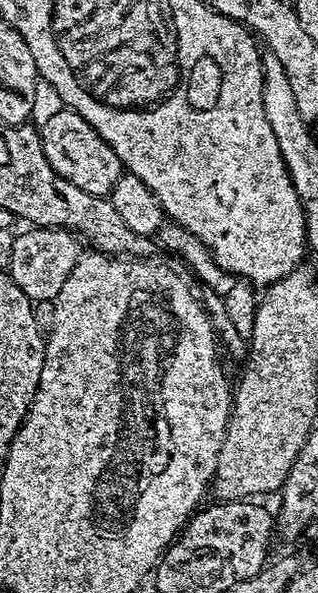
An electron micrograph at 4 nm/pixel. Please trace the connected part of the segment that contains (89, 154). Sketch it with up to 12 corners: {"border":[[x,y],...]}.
{"border":[[63,108],[40,126],[52,168],[103,196],[124,172],[86,118]]}

